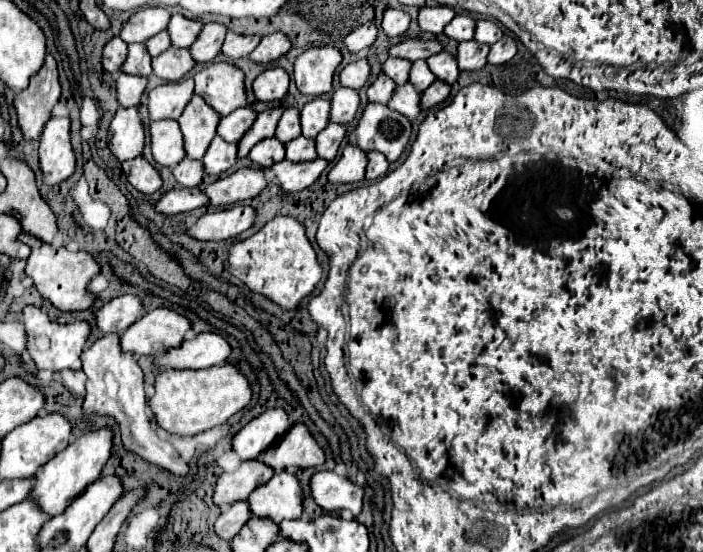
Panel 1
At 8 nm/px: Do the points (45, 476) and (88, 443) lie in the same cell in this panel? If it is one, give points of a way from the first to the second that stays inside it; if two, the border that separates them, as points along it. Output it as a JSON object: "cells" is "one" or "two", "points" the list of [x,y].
{"cells":"one","points":[[76,462]]}

